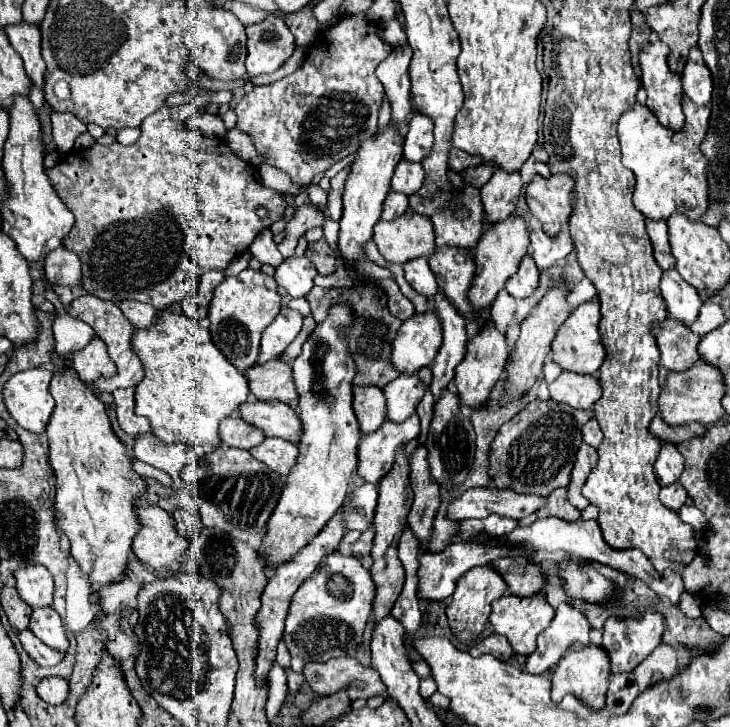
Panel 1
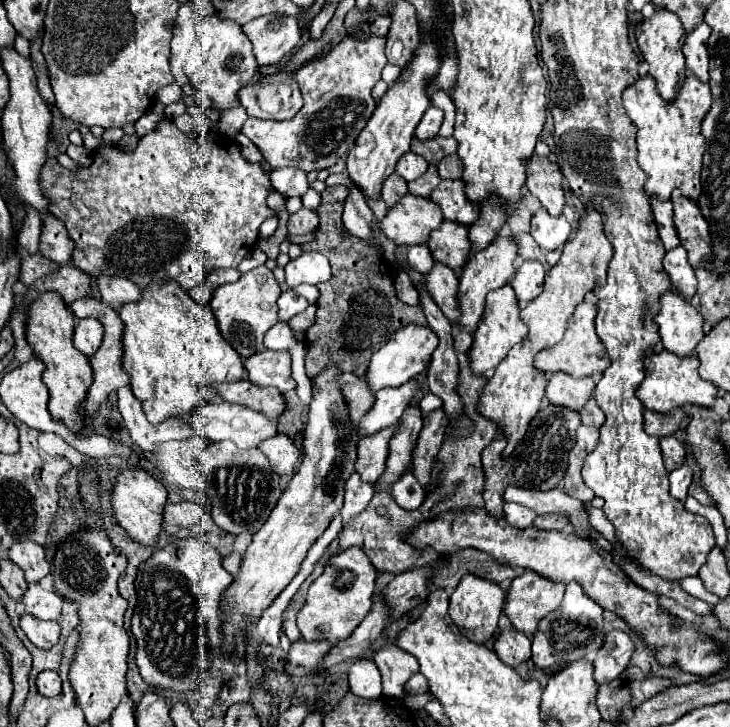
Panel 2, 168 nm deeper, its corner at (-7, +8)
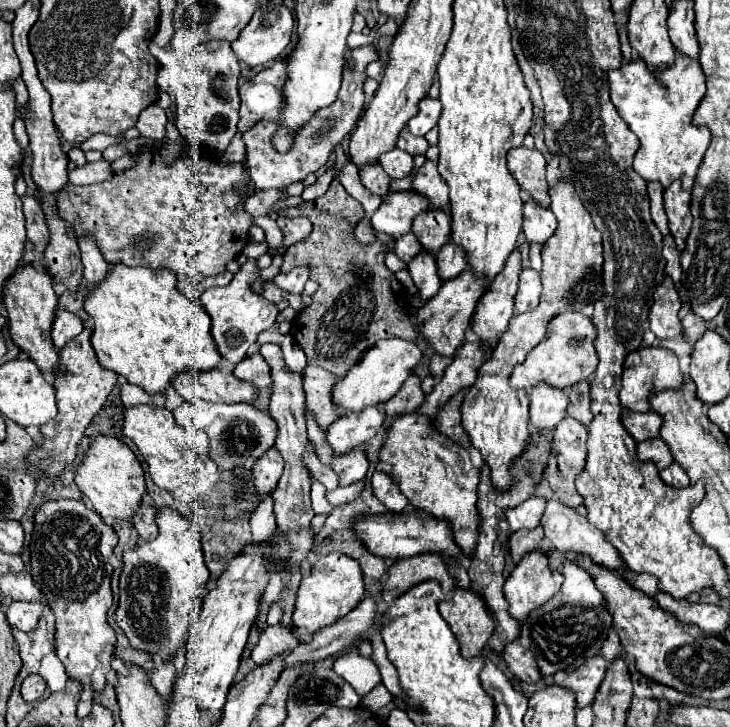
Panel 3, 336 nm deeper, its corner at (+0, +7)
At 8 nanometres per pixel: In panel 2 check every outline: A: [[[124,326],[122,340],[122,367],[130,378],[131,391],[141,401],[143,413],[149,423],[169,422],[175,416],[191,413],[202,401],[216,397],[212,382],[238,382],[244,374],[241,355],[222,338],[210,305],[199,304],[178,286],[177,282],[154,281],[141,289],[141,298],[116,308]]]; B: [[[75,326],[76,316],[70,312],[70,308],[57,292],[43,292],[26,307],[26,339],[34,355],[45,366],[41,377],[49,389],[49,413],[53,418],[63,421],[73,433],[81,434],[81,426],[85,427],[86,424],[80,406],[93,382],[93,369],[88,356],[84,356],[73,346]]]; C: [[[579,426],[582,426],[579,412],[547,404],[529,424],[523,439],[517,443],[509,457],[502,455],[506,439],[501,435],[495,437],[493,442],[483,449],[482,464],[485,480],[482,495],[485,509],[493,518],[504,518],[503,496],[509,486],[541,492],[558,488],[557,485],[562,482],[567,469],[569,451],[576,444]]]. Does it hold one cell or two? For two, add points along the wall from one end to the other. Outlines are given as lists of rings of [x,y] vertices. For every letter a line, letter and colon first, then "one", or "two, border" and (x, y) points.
A: one
B: one
C: one

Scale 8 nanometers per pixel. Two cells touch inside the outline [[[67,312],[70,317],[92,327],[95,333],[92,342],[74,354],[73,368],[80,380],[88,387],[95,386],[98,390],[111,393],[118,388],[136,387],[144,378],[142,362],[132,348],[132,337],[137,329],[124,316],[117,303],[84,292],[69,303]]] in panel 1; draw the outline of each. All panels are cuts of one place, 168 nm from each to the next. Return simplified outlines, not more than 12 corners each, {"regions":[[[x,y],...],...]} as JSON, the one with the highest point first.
{"regions":[[[84,292],[70,317],[92,327],[117,369],[98,390],[136,387],[144,378],[132,348],[137,329],[117,303]],[[94,337],[73,368],[88,387],[117,374],[106,344]]]}

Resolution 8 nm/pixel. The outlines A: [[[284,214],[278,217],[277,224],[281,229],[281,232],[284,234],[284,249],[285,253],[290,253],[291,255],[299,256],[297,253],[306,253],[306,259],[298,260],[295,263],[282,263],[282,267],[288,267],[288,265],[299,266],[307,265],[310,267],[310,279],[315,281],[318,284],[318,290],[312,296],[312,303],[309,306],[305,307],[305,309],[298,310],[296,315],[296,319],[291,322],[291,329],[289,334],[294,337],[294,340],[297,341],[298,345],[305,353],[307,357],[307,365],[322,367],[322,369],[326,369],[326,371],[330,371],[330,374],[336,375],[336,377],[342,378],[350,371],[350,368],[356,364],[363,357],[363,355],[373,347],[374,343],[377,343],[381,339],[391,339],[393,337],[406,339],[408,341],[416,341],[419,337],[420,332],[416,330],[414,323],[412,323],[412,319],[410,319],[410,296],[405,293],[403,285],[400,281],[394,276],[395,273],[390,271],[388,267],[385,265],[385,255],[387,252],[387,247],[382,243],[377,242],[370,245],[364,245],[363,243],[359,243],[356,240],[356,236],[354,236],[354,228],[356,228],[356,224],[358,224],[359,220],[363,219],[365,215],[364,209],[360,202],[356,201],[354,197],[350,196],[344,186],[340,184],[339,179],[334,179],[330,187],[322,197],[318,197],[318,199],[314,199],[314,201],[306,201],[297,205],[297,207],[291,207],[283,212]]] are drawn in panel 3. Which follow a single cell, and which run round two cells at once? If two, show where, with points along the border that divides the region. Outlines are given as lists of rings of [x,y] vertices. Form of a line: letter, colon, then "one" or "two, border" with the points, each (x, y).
A: two, border (283, 214), (305, 215), (312, 226), (310, 232), (304, 238), (284, 248)

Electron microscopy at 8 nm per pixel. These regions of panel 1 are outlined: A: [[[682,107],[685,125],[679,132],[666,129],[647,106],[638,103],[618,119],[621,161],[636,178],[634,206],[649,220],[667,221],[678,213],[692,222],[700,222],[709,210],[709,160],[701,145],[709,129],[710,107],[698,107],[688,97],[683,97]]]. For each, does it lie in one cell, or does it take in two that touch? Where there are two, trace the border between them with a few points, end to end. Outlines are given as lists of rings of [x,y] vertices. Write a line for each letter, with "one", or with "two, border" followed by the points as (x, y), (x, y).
A: one

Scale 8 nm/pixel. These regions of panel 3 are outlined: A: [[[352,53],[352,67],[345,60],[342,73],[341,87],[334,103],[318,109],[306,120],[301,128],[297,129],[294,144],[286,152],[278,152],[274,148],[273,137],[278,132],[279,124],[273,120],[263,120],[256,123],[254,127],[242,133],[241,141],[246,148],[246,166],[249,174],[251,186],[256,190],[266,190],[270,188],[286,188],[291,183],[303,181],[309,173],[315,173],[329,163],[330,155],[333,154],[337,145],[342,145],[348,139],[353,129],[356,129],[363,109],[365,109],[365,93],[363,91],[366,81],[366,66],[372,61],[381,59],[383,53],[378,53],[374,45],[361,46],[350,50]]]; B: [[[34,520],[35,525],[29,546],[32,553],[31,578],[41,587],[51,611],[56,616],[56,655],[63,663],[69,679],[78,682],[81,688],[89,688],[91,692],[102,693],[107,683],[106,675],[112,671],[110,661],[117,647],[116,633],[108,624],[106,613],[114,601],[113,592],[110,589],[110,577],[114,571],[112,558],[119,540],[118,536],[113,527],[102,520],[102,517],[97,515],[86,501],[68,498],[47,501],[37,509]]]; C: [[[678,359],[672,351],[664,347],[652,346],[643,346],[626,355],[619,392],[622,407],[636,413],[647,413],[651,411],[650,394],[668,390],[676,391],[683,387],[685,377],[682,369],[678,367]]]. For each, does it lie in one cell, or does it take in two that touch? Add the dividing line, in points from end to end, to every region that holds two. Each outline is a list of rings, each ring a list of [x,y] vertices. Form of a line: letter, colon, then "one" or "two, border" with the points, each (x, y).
A: one
B: one
C: one

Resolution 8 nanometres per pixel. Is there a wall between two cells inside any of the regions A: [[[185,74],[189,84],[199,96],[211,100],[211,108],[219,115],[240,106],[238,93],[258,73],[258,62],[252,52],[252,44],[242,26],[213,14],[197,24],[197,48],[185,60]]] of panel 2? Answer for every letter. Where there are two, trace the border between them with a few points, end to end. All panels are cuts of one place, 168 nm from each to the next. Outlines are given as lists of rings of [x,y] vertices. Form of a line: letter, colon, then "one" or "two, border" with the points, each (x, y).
A: one

